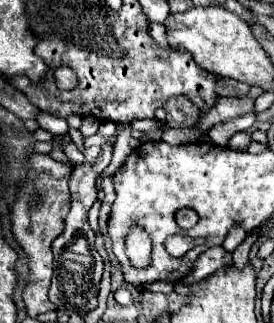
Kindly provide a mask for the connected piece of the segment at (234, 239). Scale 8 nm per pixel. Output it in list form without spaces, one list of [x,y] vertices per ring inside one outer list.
[[[234,227],[234,229],[230,231],[230,235],[226,237],[226,241],[222,243],[222,247],[224,247],[226,251],[234,251],[244,239],[246,239],[246,233],[244,233],[240,227]]]

